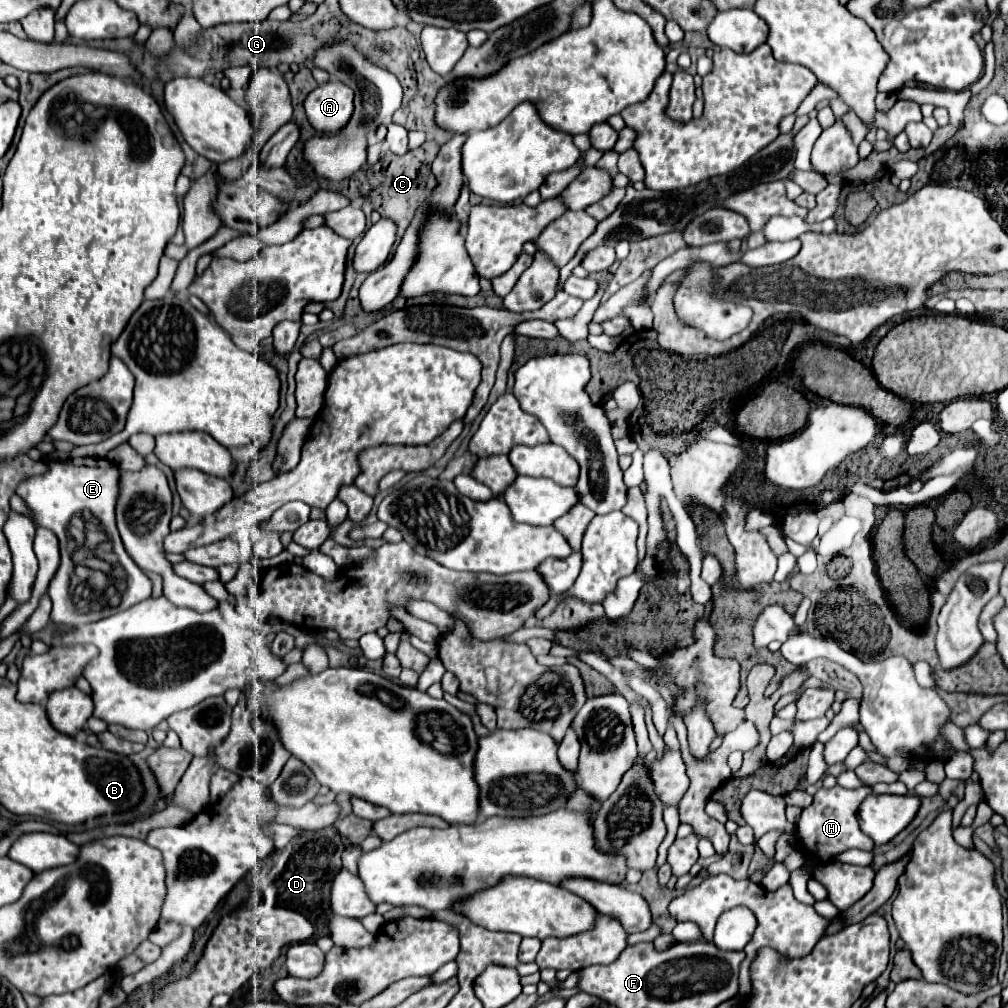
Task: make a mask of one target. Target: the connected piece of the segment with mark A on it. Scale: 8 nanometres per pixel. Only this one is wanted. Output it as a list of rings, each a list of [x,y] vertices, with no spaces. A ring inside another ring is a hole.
[[[340,81],[316,87],[304,101],[310,125],[318,133],[336,133],[352,117],[354,91]]]

